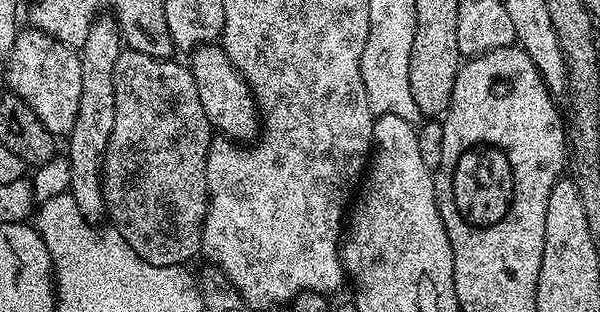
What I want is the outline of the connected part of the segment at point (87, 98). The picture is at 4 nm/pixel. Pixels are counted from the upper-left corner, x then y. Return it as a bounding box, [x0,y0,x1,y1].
[67,18,123,223]

